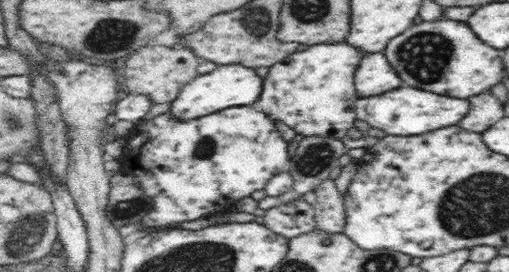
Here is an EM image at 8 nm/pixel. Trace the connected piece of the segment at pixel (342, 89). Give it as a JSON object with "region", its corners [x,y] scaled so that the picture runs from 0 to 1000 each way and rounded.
{"region":[[[619,162],[607,184],[580,191],[564,206],[564,221],[528,250],[528,265],[517,287],[517,353],[509,353],[499,390],[523,415],[536,449],[568,460],[593,507],[635,500],[670,515],[703,438],[695,393],[701,338],[694,316],[694,279],[705,221],[709,221],[709,191],[686,162]]]}

